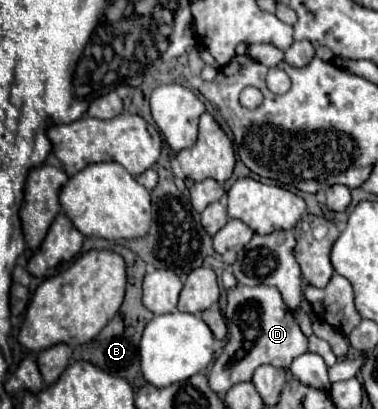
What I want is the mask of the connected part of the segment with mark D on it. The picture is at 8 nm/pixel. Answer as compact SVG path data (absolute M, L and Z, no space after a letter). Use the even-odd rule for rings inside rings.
M236 284L226 294L228 306L224 316L228 322L228 342L208 376L208 384L214 392L228 392L234 384L248 382L260 364L288 368L296 356L308 350L308 338L302 334L292 310L282 302L282 296L274 286Z

